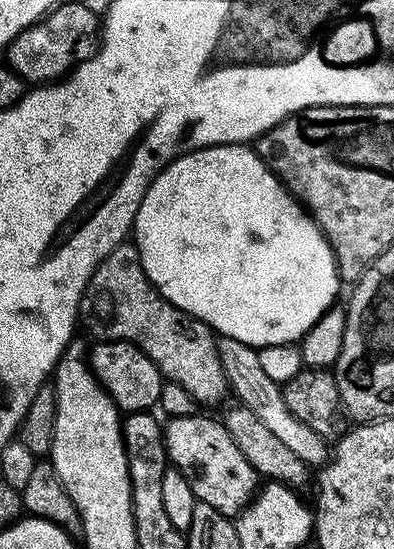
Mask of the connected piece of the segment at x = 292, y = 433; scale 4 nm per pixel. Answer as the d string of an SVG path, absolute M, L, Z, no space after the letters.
M221 337L217 342L217 350L221 356L221 370L231 391L237 395L236 400L259 419L263 419L263 427L268 427L280 441L306 465L320 467L327 460L327 441L320 437L307 423L295 419L295 415L287 407L282 386L272 381L270 376L259 367L259 355L254 346L239 343L234 337Z

